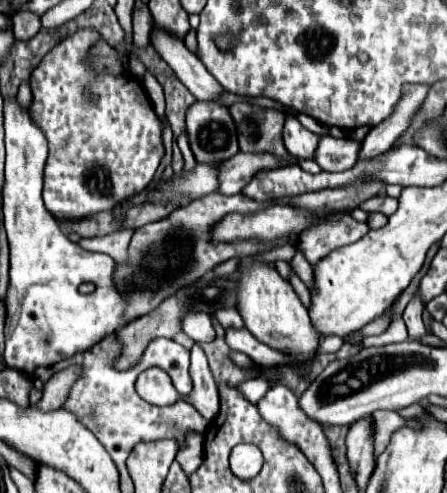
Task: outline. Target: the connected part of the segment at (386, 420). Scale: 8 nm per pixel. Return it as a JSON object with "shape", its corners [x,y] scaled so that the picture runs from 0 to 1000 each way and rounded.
{"shape":[[[837,836],[832,848],[837,848],[837,868],[841,868],[841,901],[837,901],[841,925],[855,921],[877,876],[886,876],[899,864],[935,864],[926,852],[908,852],[890,844],[886,836]]]}

